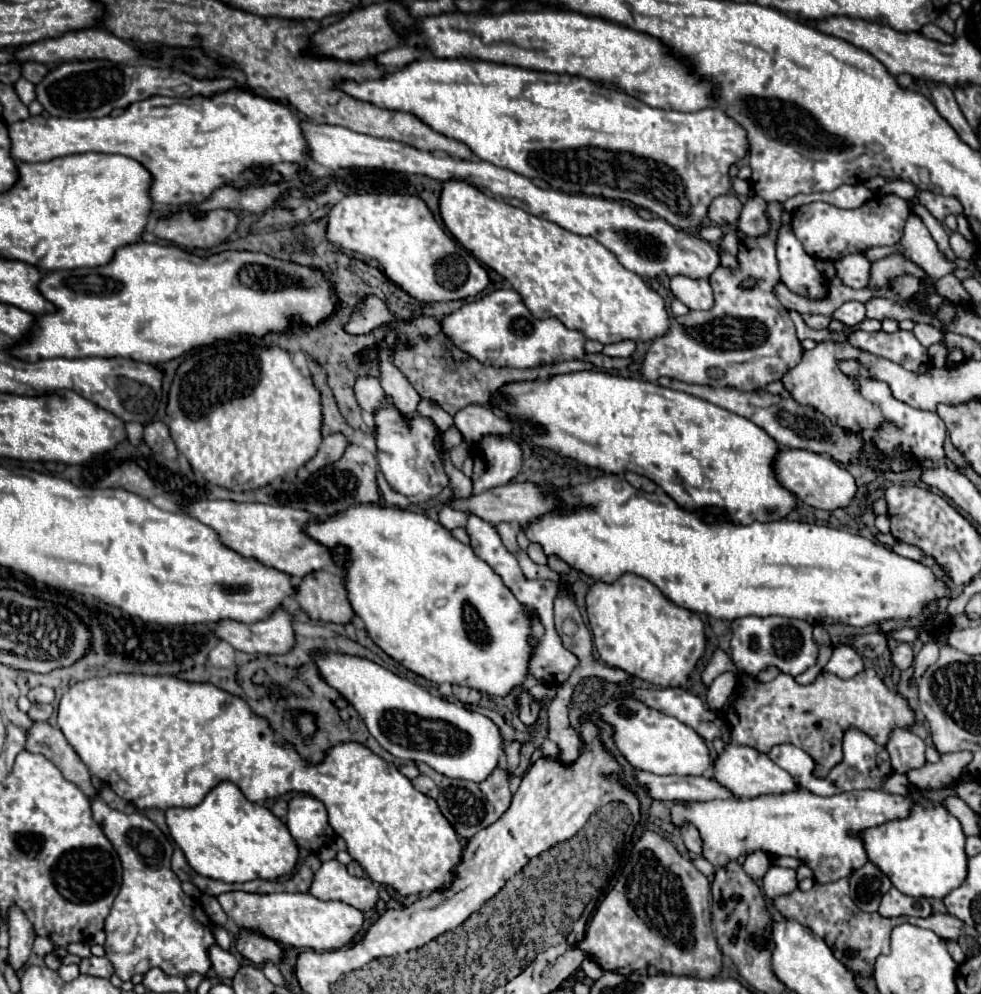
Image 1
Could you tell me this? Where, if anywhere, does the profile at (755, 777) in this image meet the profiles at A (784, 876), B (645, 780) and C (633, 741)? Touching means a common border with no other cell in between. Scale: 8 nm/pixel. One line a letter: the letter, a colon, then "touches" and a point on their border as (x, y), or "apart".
A: apart
B: touches (721, 785)
C: touches (711, 764)

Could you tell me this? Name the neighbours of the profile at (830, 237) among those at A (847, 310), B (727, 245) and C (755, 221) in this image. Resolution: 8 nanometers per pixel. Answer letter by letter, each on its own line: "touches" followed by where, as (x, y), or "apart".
A: apart
B: apart
C: apart

